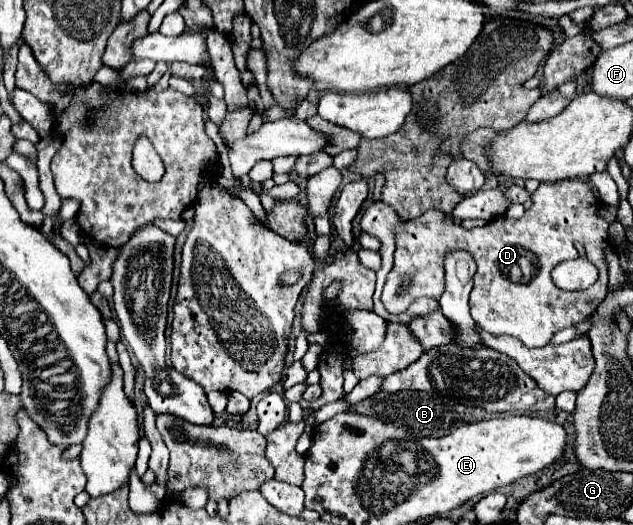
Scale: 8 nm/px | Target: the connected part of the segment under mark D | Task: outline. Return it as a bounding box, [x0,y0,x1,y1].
[383,179,609,349]

